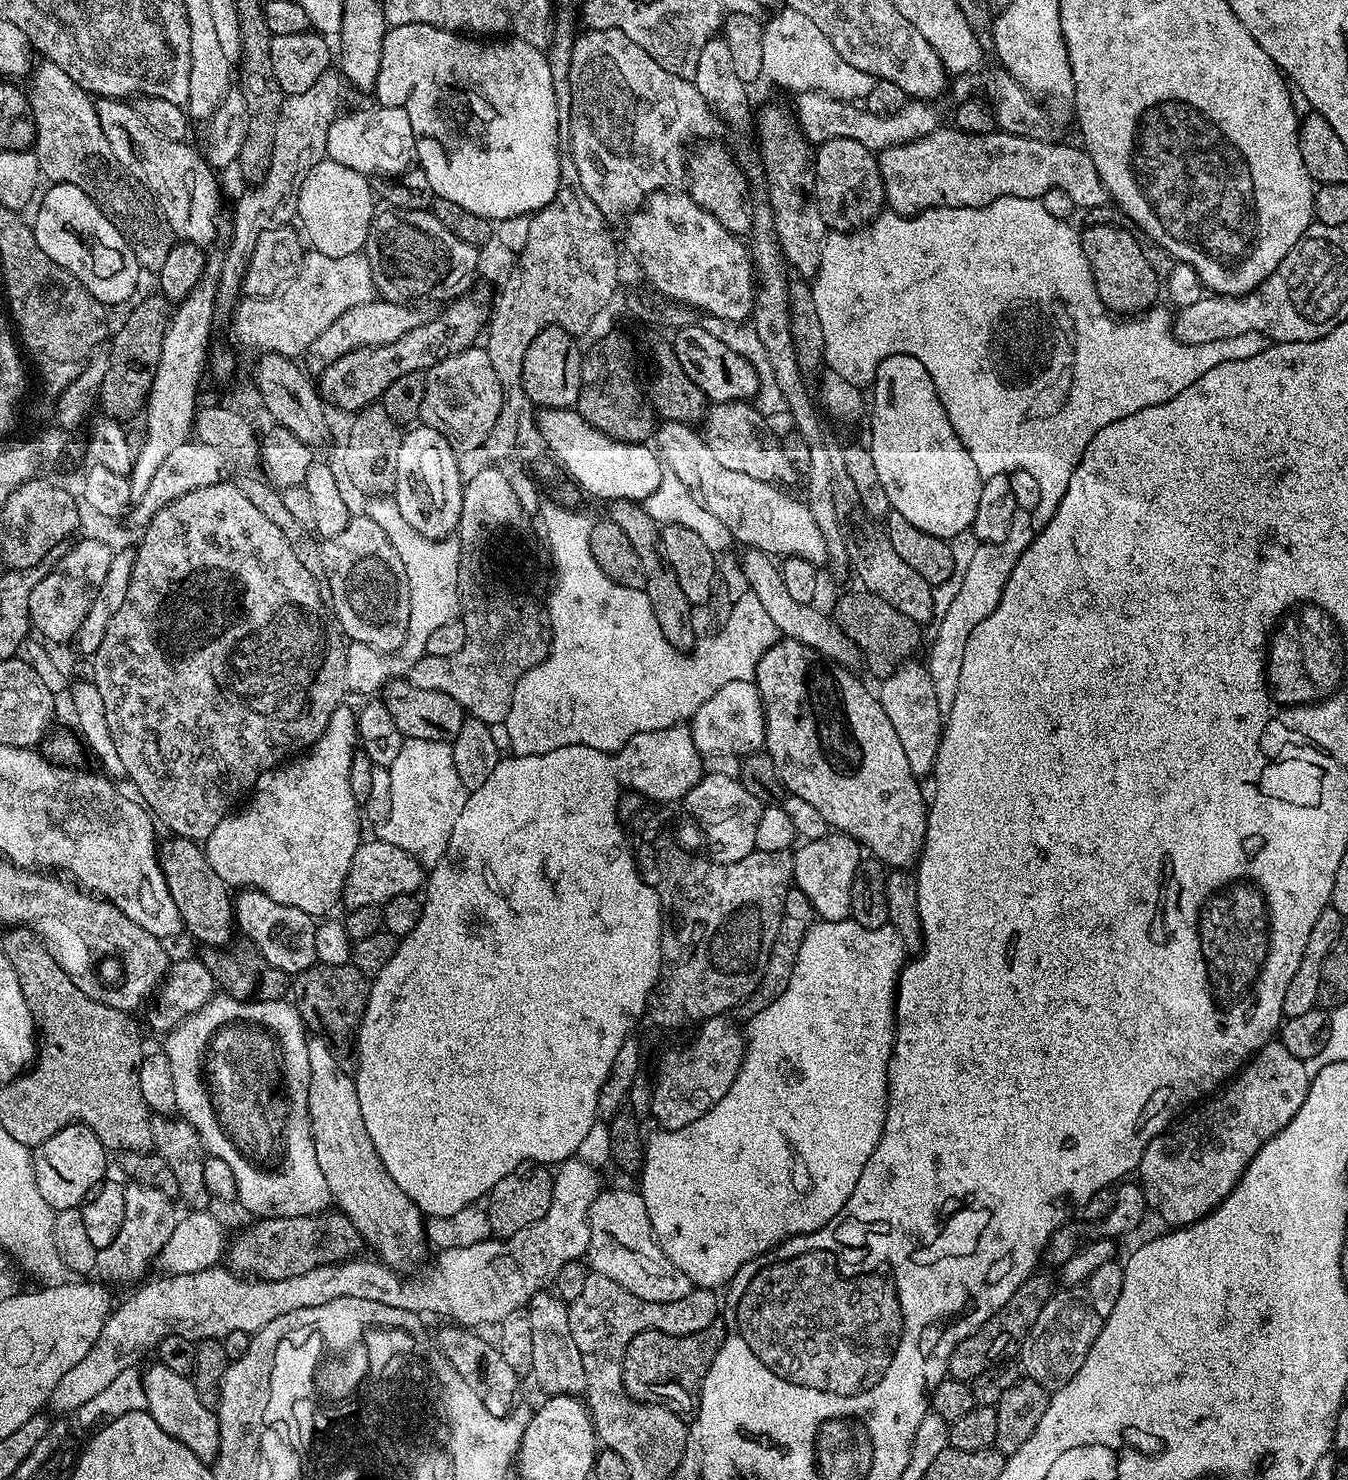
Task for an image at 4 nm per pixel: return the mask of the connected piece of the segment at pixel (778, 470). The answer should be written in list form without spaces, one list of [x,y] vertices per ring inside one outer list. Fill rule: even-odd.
[[[731,400],[730,402],[722,402],[721,404],[713,403],[711,407],[705,411],[704,419],[702,421],[702,435],[706,442],[706,446],[710,446],[710,451],[714,454],[714,458],[718,458],[718,462],[722,462],[722,466],[727,466],[729,470],[735,470],[737,474],[746,474],[749,478],[758,478],[767,484],[776,484],[779,482],[781,485],[789,486],[788,484],[792,484],[798,479],[797,470],[794,466],[790,466],[790,458],[786,458],[786,450],[782,450],[782,446],[780,445],[780,436],[777,435],[777,433],[772,433],[772,428],[768,424],[770,423],[763,413],[751,403],[743,400]]]

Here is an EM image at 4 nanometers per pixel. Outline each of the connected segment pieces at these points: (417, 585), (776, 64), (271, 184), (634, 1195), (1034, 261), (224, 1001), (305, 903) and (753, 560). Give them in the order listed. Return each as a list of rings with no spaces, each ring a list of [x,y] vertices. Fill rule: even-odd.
[[[376,498],[369,504],[372,505],[366,508],[366,515],[374,518],[382,530],[386,530],[386,538],[390,538],[398,550],[410,582],[410,626],[398,656],[404,662],[419,660],[426,653],[426,638],[430,638],[430,633],[437,626],[442,626],[442,622],[457,619],[460,607],[460,537],[453,534],[445,540],[431,540],[418,534],[418,530],[414,530],[414,526],[402,518],[402,510],[398,510],[395,499]]]
[[[781,7],[779,11],[764,24],[761,75],[794,94],[820,92],[848,103],[865,101],[873,89],[875,77],[846,62],[806,14],[792,7]]]
[[[329,70],[310,86],[303,94],[294,94],[285,96],[282,102],[282,110],[278,116],[277,125],[274,128],[273,155],[270,158],[270,165],[267,170],[266,178],[263,182],[253,185],[236,202],[234,214],[232,216],[232,238],[226,250],[221,257],[221,266],[219,282],[216,286],[216,311],[219,317],[227,317],[236,307],[241,294],[243,293],[243,284],[245,272],[248,269],[249,256],[253,254],[257,245],[257,240],[266,232],[266,230],[276,229],[278,227],[287,227],[297,217],[297,196],[302,182],[306,179],[306,174],[314,169],[320,162],[325,160],[328,155],[326,150],[326,138],[328,130],[333,120],[338,115],[336,109],[336,99],[340,96],[340,84],[342,77],[339,71]]]
[[[628,1188],[601,1190],[598,1198],[594,1198],[594,1206],[590,1206],[588,1221],[590,1246],[586,1260],[591,1271],[618,1282],[618,1286],[646,1302],[678,1302],[678,1298],[686,1298],[686,1294],[692,1292],[694,1285],[690,1278],[686,1278],[658,1246],[646,1202],[639,1191],[632,1189],[631,1192]]]
[[[1009,196],[998,198],[981,208],[928,208],[924,212],[917,212],[914,216],[900,216],[897,212],[884,210],[871,224],[855,232],[829,231],[828,237],[826,237],[822,246],[822,262],[818,266],[816,275],[810,284],[814,306],[818,306],[818,318],[822,321],[822,342],[824,343],[824,362],[827,371],[838,374],[839,377],[856,384],[857,387],[864,390],[875,380],[878,366],[886,358],[890,358],[894,354],[906,354],[907,356],[918,358],[918,362],[922,362],[922,366],[926,366],[926,374],[930,374],[930,378],[934,378],[934,390],[938,390],[938,398],[950,418],[950,426],[954,426],[954,430],[958,434],[962,446],[966,446],[970,458],[974,458],[974,466],[978,466],[980,477],[985,478],[994,474],[1011,474],[1017,472],[1017,470],[1026,470],[1030,474],[1034,474],[1034,478],[1038,478],[1044,485],[1044,505],[1040,506],[1038,517],[1033,519],[1033,527],[1038,530],[1044,528],[1048,520],[1053,516],[1058,502],[1061,501],[1062,494],[1066,492],[1066,488],[1070,484],[1071,475],[1077,469],[1077,462],[1080,461],[1084,447],[1091,442],[1094,434],[1098,434],[1098,430],[1102,430],[1102,426],[1110,426],[1110,422],[1118,422],[1130,414],[1138,414],[1138,410],[1146,410],[1146,406],[1158,406],[1162,402],[1174,398],[1174,394],[1182,394],[1182,390],[1186,390],[1186,386],[1194,386],[1194,382],[1198,382],[1198,378],[1202,378],[1202,374],[1206,374],[1206,370],[1214,370],[1214,366],[1218,366],[1222,362],[1241,360],[1253,355],[1254,352],[1254,347],[1252,348],[1251,344],[1253,341],[1247,336],[1219,340],[1213,344],[1184,344],[1172,332],[1173,313],[1171,311],[1168,313],[1166,309],[1160,308],[1161,306],[1153,306],[1135,318],[1117,318],[1101,302],[1096,283],[1094,282],[1094,274],[1090,270],[1090,262],[1082,250],[1080,232],[1077,229],[1072,229],[1070,225],[1071,223],[1068,220],[1059,220],[1054,218],[1054,214],[1047,212],[1043,199],[1031,200],[1030,198],[1010,198]]]
[[[217,994],[209,998],[206,1006],[199,1008],[193,1016],[186,1017],[177,1028],[163,1037],[164,1056],[168,1059],[168,1072],[172,1075],[172,1096],[176,1099],[176,1108],[181,1117],[194,1126],[204,1144],[204,1151],[208,1156],[217,1156],[226,1162],[234,1172],[234,1182],[237,1183],[237,1201],[248,1204],[252,1212],[261,1208],[264,1214],[274,1216],[314,1216],[323,1212],[332,1204],[332,1195],[326,1186],[326,1178],[322,1176],[322,1169],[318,1166],[318,1154],[314,1152],[312,1141],[312,1122],[308,1118],[308,1085],[305,1083],[310,1074],[308,1061],[309,1033],[306,1031],[304,1019],[295,1003],[287,999],[279,1000],[236,1000],[227,994]],[[235,1020],[249,1020],[252,1024],[261,1024],[264,1028],[276,1032],[280,1039],[278,1048],[287,1053],[287,1071],[291,1077],[292,1099],[294,1114],[292,1115],[290,1131],[288,1132],[288,1163],[284,1172],[277,1176],[264,1173],[256,1169],[254,1164],[246,1158],[237,1156],[233,1148],[219,1134],[217,1119],[214,1118],[211,1106],[212,1096],[208,1092],[208,1085],[198,1069],[202,1052],[215,1040],[216,1031],[232,1024]]]
[[[348,706],[336,708],[334,714],[330,714],[330,722],[326,722],[326,730],[318,737],[311,748],[307,749],[303,754],[297,755],[295,758],[289,759],[287,762],[262,773],[257,778],[256,787],[251,793],[250,799],[252,801],[248,805],[245,803],[243,807],[233,811],[226,818],[222,818],[222,822],[218,822],[218,826],[214,826],[214,834],[210,834],[208,839],[203,841],[202,847],[210,866],[214,866],[214,870],[218,873],[218,878],[222,878],[222,882],[226,882],[236,890],[264,892],[270,898],[274,898],[274,902],[278,902],[282,906],[294,906],[294,910],[304,910],[306,914],[315,918],[327,917],[331,913],[328,911],[335,904],[339,905],[341,903],[344,894],[344,883],[350,874],[350,866],[354,862],[354,854],[362,842],[362,835],[360,836],[362,812],[357,805],[354,794],[350,790],[350,762],[358,751],[356,718],[357,713],[355,711],[351,712]]]
[[[749,548],[744,554],[745,556],[738,561],[738,567],[744,574],[744,583],[750,589],[751,595],[756,596],[758,602],[762,602],[762,606],[769,612],[770,619],[774,622],[774,626],[778,626],[781,637],[802,642],[820,653],[825,660],[831,660],[833,664],[842,664],[849,670],[855,669],[856,663],[858,665],[861,663],[859,649],[836,625],[827,611],[819,612],[815,603],[803,604],[790,598],[786,582],[782,582],[782,574],[773,557],[757,548]]]

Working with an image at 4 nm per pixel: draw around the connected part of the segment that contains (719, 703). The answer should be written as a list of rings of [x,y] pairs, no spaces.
[[[747,680],[729,682],[727,686],[722,686],[722,690],[714,694],[714,698],[706,698],[706,702],[698,706],[698,710],[690,718],[690,727],[694,746],[702,754],[721,752],[743,758],[752,752],[761,751],[766,734],[764,703],[755,683]]]

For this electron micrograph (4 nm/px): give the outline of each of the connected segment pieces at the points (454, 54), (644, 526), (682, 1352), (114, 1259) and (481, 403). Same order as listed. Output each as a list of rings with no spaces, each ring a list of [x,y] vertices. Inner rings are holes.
[[[407,24],[397,28],[389,27],[382,42],[382,56],[378,66],[378,76],[374,96],[386,108],[404,108],[410,118],[410,126],[416,139],[416,155],[418,167],[426,174],[426,182],[430,182],[433,197],[441,196],[454,202],[463,210],[484,216],[495,222],[527,216],[545,208],[560,189],[558,166],[558,106],[554,102],[554,82],[550,82],[550,66],[548,57],[541,49],[530,46],[530,42],[515,38],[492,38],[489,44],[483,44],[483,39],[469,38],[459,32],[448,32],[445,28],[436,28],[432,24]]]
[[[618,500],[611,505],[610,518],[622,530],[626,530],[626,538],[634,542],[634,550],[638,550],[638,558],[644,567],[646,591],[653,608],[656,609],[658,626],[665,636],[666,642],[680,652],[691,652],[696,646],[697,636],[690,626],[694,605],[682,594],[682,586],[678,586],[678,578],[674,578],[674,570],[664,561],[664,553],[660,551],[660,528],[655,524],[653,513],[648,512],[639,503],[630,500]]]
[[[716,1319],[703,1330],[675,1336],[651,1328],[639,1332],[624,1351],[622,1362],[622,1382],[624,1391],[633,1400],[646,1404],[660,1404],[677,1414],[691,1413],[697,1407],[700,1387],[704,1385],[706,1374],[724,1341],[723,1319]]]
[[[129,1183],[124,1193],[126,1218],[122,1222],[122,1230],[118,1230],[110,1246],[99,1249],[96,1254],[99,1275],[104,1275],[103,1279],[109,1285],[124,1284],[127,1280],[139,1281],[139,1276],[159,1257],[162,1246],[170,1242],[170,1234],[174,1234],[174,1226],[178,1219],[178,1211],[176,1212],[175,1206],[172,1205],[173,1197],[162,1194],[162,1190],[154,1186]]]
[[[473,346],[463,352],[455,352],[445,360],[437,360],[433,368],[426,372],[426,390],[422,394],[422,406],[418,417],[419,423],[426,428],[438,430],[446,442],[450,442],[453,452],[463,454],[483,449],[484,439],[488,437],[490,426],[494,426],[494,418],[498,418],[498,410],[502,410],[502,386],[498,382],[498,374],[494,374],[494,366],[490,366],[490,358],[483,347]]]

